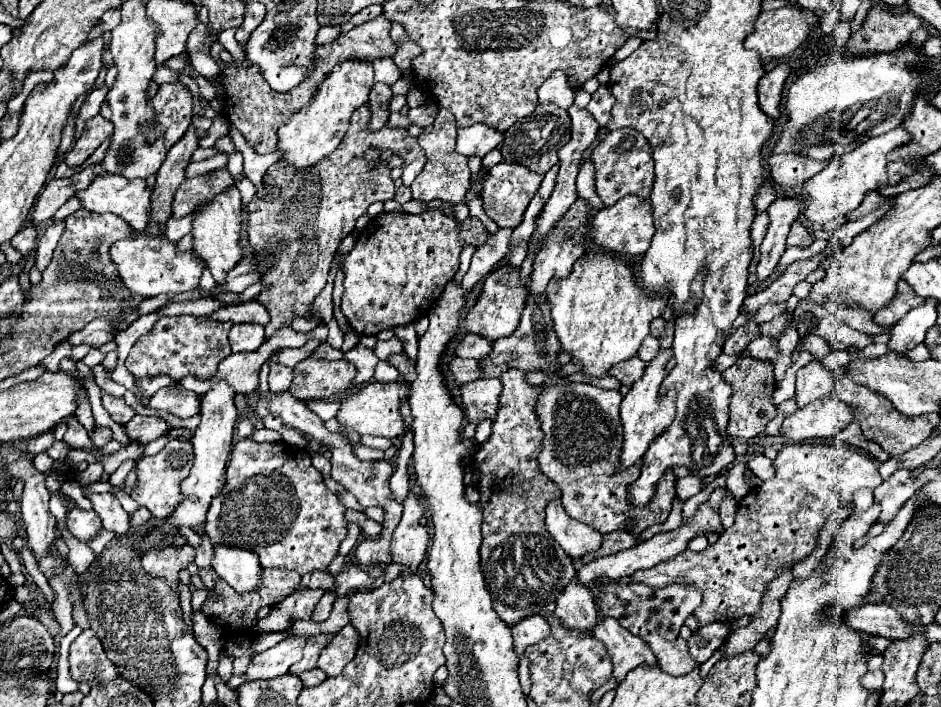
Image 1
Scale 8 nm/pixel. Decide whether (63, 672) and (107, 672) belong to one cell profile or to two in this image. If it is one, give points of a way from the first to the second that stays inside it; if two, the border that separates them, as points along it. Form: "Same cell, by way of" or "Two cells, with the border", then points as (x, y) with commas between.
Two cells, with the border (80, 683), (72, 680), (70, 676), (69, 658), (72, 642), (83, 631)

